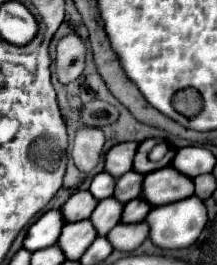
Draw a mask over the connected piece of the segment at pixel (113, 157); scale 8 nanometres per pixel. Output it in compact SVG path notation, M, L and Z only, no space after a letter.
M133 141L111 147L111 151L105 155L105 171L119 179L123 173L133 169L135 151L137 151L137 143L133 143Z

